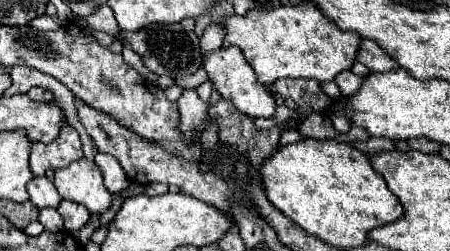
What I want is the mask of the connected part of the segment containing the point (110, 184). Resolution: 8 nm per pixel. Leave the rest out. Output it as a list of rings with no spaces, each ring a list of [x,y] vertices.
[[[97,153],[95,155],[95,163],[101,167],[103,171],[103,179],[105,179],[105,187],[111,193],[119,193],[129,185],[129,179],[121,167],[121,163],[109,155],[109,153]]]

